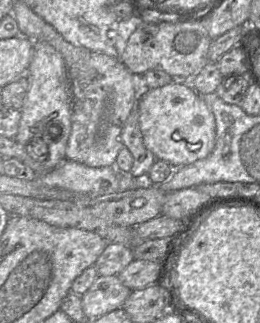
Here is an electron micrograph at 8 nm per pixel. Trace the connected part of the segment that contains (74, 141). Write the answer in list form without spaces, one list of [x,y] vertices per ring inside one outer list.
[[[91,52],[89,55],[85,56],[83,59],[74,63],[68,67],[68,76],[70,81],[71,93],[72,93],[72,130],[69,137],[69,141],[66,148],[66,160],[75,161],[81,164],[84,164],[88,167],[100,168],[105,166],[114,166],[117,155],[120,149],[123,148],[123,143],[121,141],[121,132],[122,128],[129,117],[133,107],[139,101],[141,96],[144,94],[144,87],[138,85],[138,78],[132,74],[128,68],[117,58],[111,57],[99,52]]]

